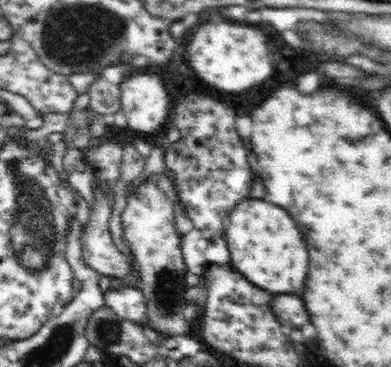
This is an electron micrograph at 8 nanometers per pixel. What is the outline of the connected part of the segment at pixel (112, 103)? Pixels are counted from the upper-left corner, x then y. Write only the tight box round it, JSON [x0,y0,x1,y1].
[85,74,122,118]

